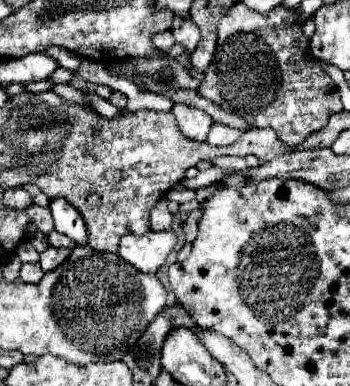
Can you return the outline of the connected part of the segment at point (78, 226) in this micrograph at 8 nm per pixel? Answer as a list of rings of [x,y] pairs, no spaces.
[[[64,197],[52,199],[48,207],[50,207],[52,219],[54,219],[54,227],[56,227],[58,233],[68,235],[78,245],[86,245],[88,243],[88,235],[86,235],[86,227],[84,227],[82,217],[78,215],[78,211]]]

